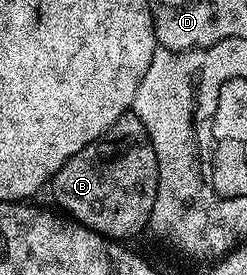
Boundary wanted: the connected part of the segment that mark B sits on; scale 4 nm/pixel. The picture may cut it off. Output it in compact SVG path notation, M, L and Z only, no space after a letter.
M131 110L117 118L115 124L103 136L91 144L86 144L80 152L68 158L49 181L49 188L55 191L56 202L64 208L62 211L74 223L90 228L100 236L106 236L116 242L127 242L130 236L137 235L148 225L158 185L159 163L153 150L153 142L141 118L137 118Z

